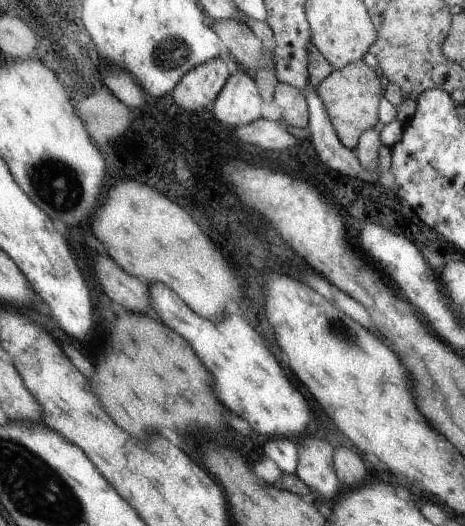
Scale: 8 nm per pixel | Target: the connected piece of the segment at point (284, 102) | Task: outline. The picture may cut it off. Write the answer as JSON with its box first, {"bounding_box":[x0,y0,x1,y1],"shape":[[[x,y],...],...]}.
{"bounding_box":[275,82,309,129],"shape":[[[278,82],[275,87],[275,103],[282,110],[282,120],[292,127],[305,129],[309,125],[309,109],[302,91],[293,85]]]}

